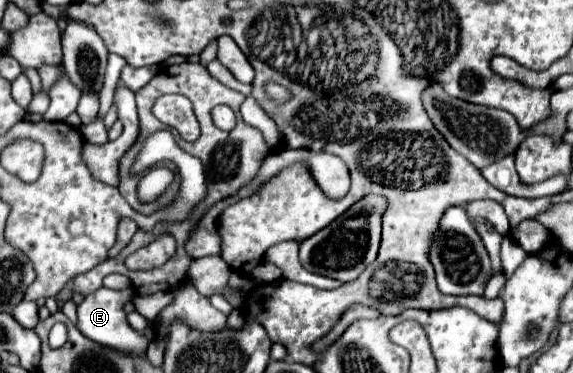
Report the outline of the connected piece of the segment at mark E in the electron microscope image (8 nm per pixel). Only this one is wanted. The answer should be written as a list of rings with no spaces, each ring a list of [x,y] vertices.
[[[107,287],[97,289],[95,293],[91,293],[91,297],[85,297],[83,303],[77,307],[77,317],[79,317],[77,329],[87,339],[91,339],[99,345],[105,345],[113,351],[121,351],[121,353],[127,353],[127,355],[133,355],[133,357],[139,357],[139,353],[143,355],[147,351],[149,339],[143,337],[143,333],[131,329],[131,325],[127,323],[125,311],[123,311],[123,303],[131,301],[133,295],[135,295],[133,289],[127,289],[127,291],[113,291],[113,289],[107,289]]]

